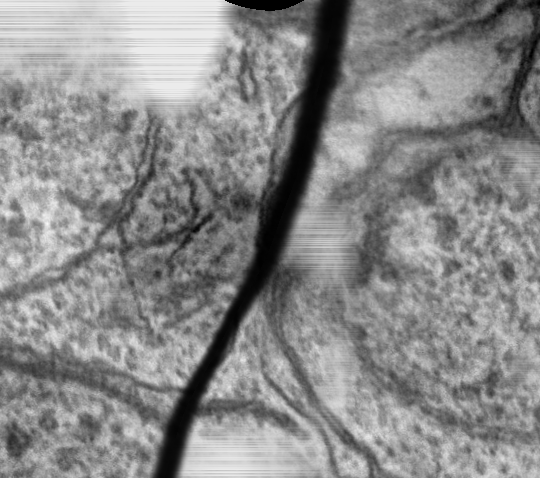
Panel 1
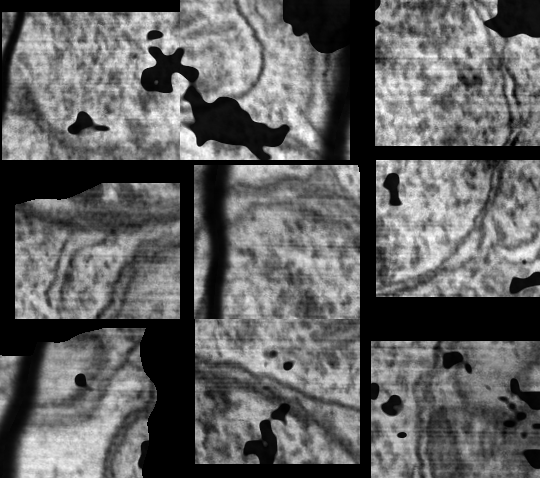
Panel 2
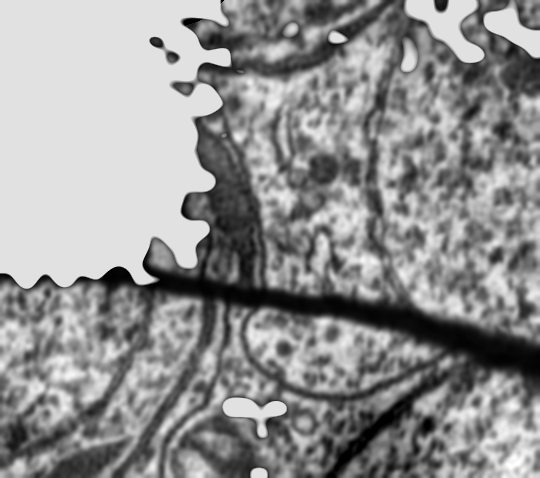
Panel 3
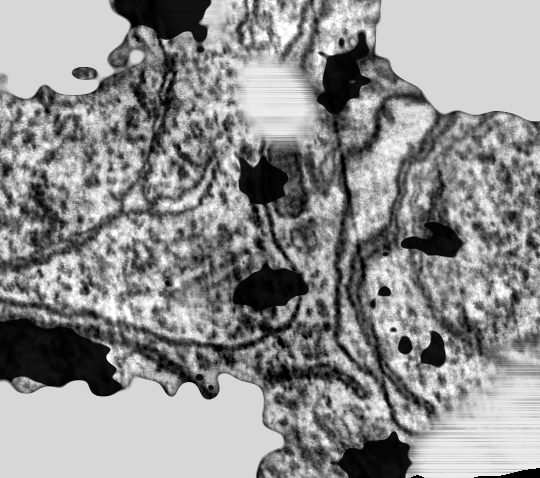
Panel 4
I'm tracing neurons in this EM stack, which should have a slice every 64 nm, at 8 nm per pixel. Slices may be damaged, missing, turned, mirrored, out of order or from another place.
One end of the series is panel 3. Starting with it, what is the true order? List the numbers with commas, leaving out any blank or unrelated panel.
3, 1, 4, 2

